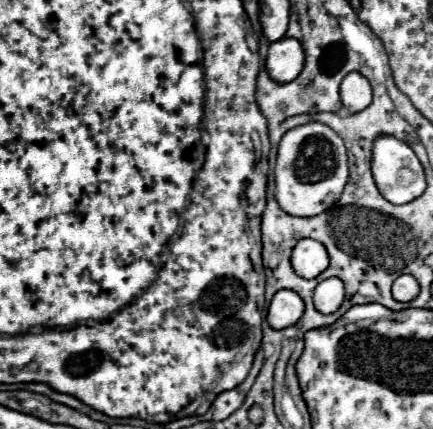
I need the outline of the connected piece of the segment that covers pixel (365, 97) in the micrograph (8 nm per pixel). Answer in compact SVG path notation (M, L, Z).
M358 71L348 73L340 83L340 97L342 97L342 105L344 105L344 109L348 109L348 113L362 111L364 107L368 107L368 103L372 103L370 81Z

